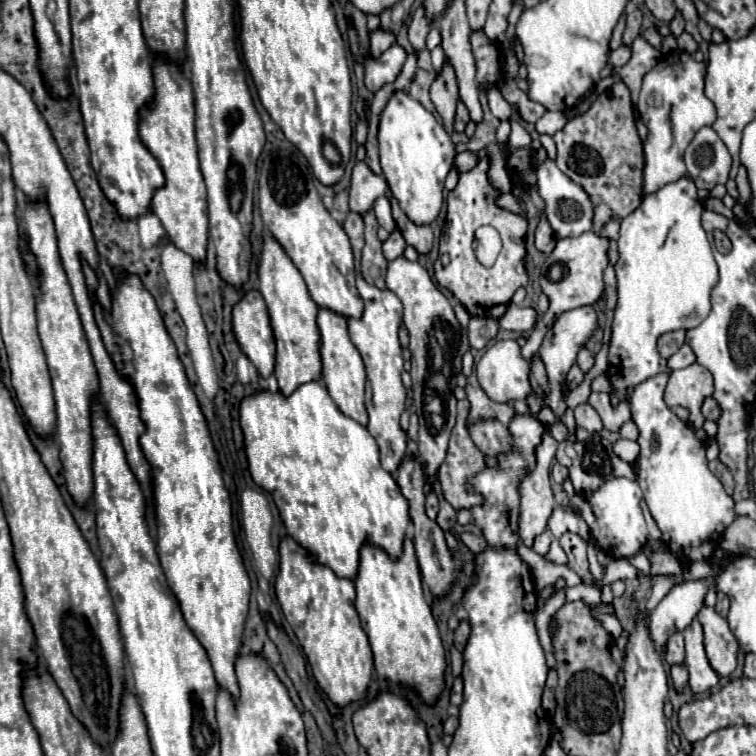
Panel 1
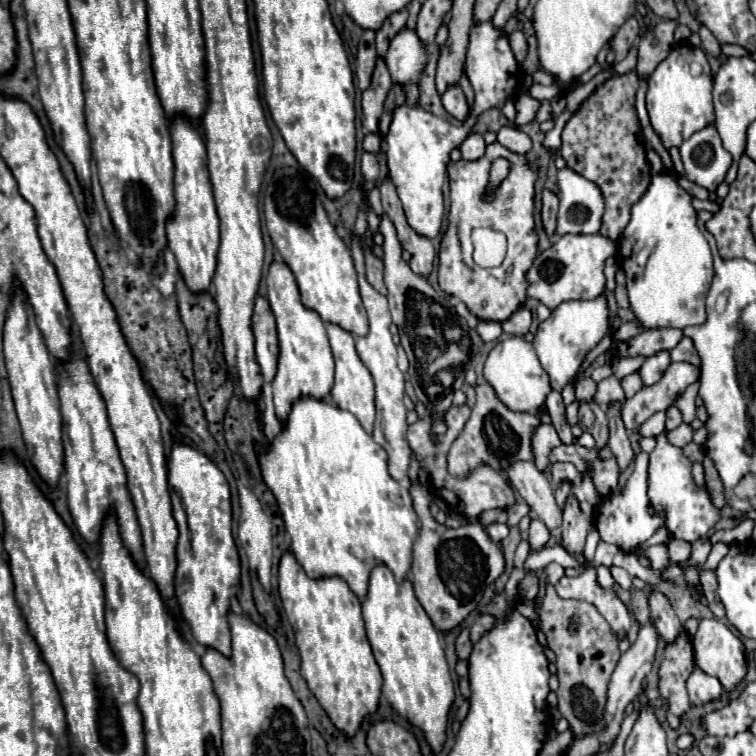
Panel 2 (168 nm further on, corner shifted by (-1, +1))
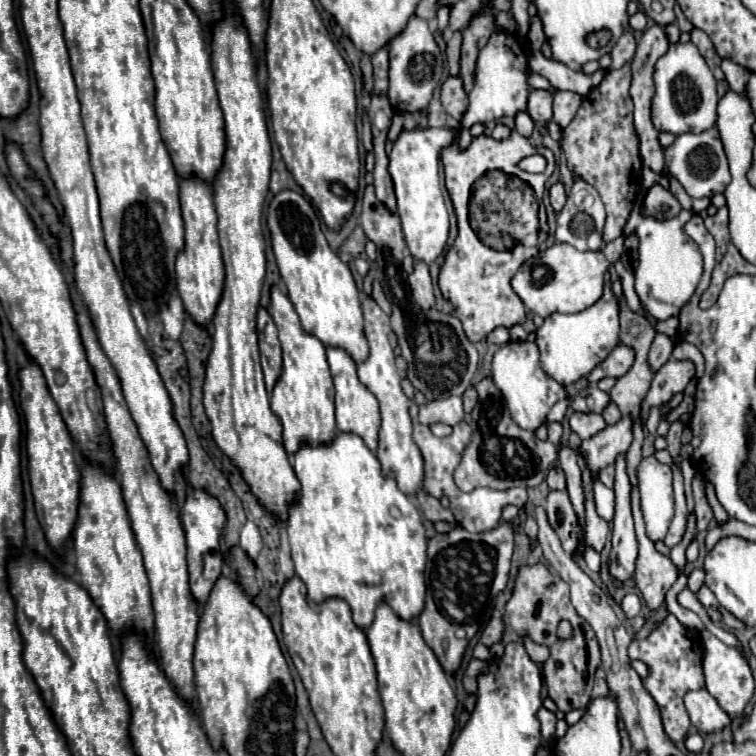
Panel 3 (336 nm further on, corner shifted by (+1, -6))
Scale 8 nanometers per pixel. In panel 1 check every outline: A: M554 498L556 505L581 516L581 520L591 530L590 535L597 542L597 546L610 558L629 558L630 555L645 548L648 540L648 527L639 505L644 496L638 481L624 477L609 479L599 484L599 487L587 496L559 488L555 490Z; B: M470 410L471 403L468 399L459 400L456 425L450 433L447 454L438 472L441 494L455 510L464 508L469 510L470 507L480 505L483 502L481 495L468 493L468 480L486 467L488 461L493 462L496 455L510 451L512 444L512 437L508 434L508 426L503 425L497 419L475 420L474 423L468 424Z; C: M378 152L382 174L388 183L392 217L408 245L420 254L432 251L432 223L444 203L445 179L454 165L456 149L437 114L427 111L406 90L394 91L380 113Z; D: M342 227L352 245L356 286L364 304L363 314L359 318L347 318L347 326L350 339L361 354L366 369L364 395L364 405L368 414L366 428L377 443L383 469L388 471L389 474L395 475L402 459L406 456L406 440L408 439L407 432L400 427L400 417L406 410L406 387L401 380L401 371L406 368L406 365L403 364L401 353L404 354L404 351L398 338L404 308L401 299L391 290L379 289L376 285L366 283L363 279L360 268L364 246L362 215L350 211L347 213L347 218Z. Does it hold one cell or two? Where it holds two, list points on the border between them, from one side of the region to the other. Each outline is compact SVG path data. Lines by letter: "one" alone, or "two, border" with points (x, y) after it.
A: one
B: two, border (468, 424), (468, 435), (487, 461)
C: two, border (390, 197), (395, 199), (404, 213), (416, 224), (430, 224)
D: one

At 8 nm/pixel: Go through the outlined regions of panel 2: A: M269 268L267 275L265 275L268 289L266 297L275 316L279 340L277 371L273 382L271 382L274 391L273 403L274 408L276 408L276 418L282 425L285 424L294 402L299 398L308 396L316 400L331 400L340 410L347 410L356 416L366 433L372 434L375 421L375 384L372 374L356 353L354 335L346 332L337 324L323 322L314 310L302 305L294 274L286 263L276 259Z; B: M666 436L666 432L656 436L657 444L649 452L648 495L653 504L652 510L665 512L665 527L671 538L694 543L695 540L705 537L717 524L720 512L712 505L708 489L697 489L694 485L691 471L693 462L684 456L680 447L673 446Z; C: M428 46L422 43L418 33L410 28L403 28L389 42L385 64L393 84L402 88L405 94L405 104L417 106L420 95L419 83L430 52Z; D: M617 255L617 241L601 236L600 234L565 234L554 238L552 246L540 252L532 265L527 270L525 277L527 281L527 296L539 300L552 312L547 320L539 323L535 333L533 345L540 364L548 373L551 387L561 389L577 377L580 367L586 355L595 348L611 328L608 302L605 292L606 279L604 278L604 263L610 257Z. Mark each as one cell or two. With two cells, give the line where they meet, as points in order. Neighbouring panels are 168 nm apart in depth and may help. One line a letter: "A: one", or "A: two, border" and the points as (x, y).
A: two, border (325, 323), (326, 337), (334, 363), (334, 381), (328, 396), (329, 399)
B: one
C: one
D: two, border (601, 295), (588, 300), (562, 301), (551, 310)

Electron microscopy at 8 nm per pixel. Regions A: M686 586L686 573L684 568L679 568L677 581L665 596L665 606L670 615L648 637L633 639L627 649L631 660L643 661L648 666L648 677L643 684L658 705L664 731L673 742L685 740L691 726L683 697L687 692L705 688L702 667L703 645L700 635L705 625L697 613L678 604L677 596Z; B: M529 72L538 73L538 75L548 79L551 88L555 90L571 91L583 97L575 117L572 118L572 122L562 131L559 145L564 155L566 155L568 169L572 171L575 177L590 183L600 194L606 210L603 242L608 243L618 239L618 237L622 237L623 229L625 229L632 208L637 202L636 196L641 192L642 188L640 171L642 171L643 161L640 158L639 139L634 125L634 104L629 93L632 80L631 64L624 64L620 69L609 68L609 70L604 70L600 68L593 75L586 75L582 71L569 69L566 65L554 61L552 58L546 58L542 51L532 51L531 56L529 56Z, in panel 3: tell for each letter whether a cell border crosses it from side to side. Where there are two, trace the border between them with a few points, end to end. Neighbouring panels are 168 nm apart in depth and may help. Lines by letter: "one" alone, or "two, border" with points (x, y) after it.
A: two, border (670, 614), (688, 628), (699, 632)
B: two, border (607, 70), (601, 81), (584, 97)

